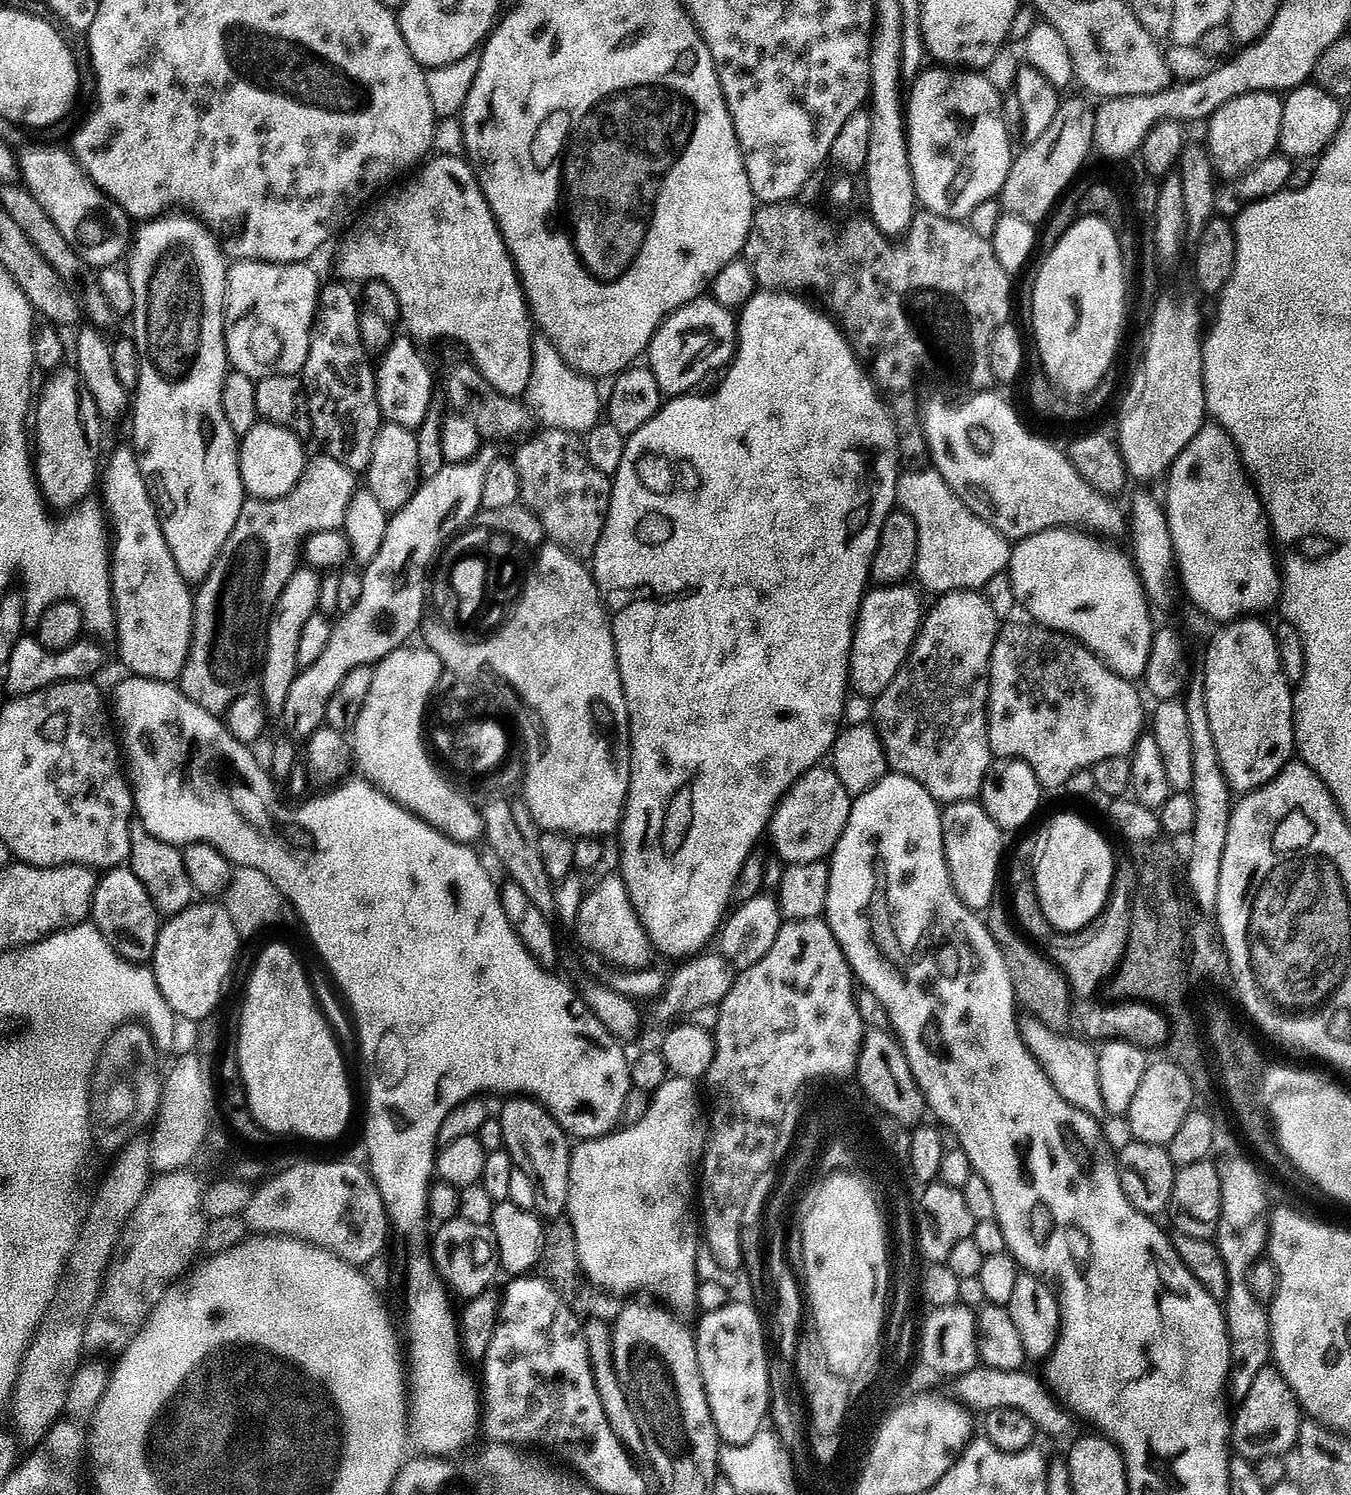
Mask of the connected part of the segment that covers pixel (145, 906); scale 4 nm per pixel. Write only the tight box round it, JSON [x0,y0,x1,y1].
[91,866,162,962]

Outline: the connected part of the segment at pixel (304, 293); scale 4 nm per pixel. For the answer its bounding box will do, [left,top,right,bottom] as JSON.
[224,260,322,379]

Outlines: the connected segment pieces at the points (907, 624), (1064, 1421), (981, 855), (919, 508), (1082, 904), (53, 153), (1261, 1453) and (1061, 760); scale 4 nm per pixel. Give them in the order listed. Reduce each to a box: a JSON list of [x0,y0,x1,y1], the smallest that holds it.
[[851,586,926,696],[958,1366,1073,1440],[943,800,1006,914],[896,470,1013,590],[1034,812,1116,934],[18,148,106,250],[1230,1366,1302,1462],[988,660,1146,788]]

